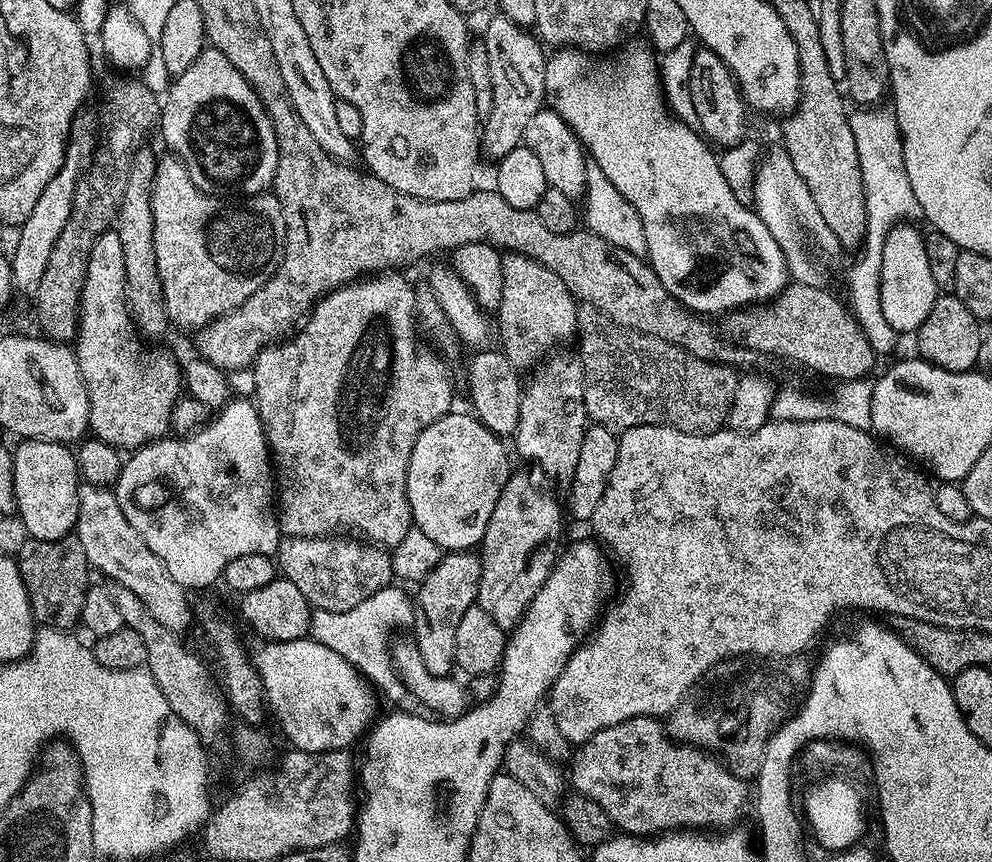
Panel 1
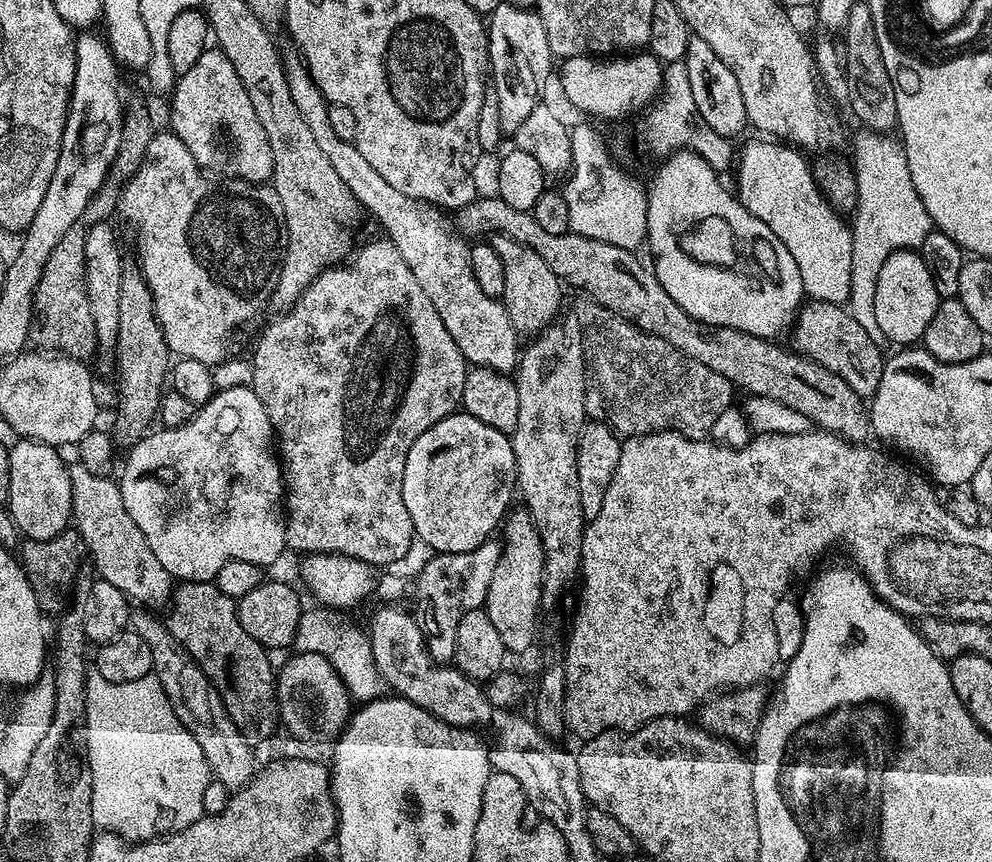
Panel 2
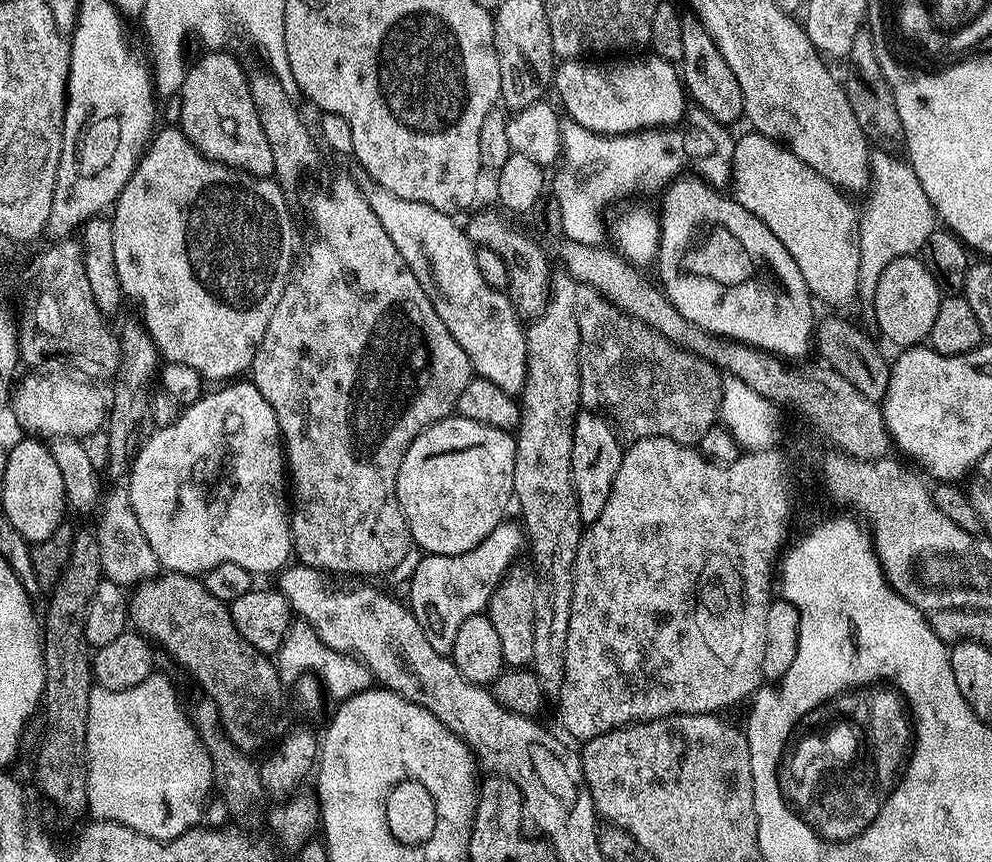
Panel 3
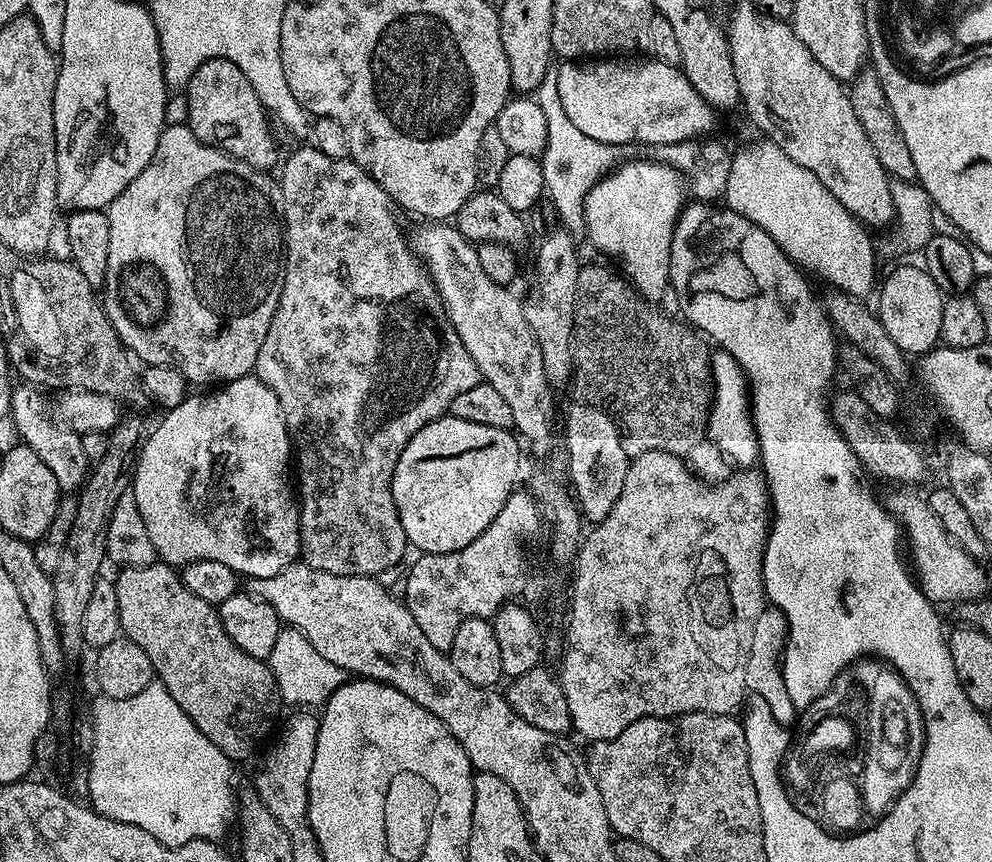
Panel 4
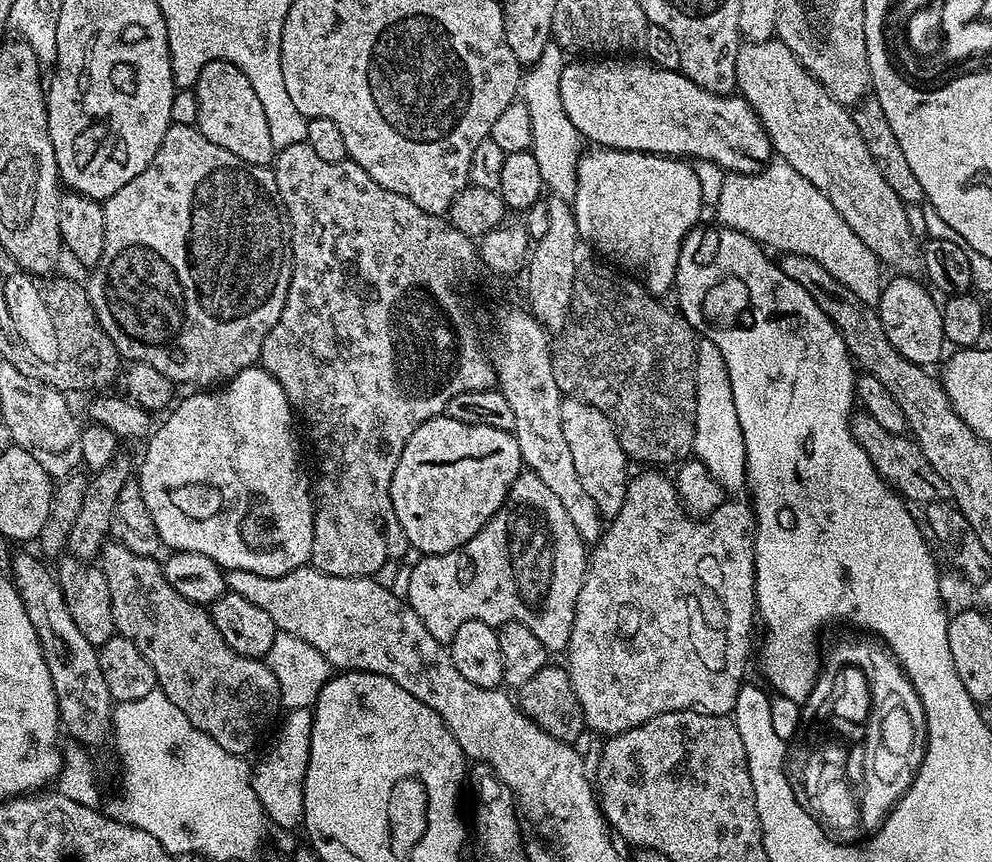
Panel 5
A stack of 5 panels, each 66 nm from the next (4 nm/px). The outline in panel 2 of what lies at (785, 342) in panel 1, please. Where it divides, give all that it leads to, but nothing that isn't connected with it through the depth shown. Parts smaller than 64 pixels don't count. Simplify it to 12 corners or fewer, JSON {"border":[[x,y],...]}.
{"border":[[812,300],[794,348],[861,398],[882,382],[885,353],[847,307]]}

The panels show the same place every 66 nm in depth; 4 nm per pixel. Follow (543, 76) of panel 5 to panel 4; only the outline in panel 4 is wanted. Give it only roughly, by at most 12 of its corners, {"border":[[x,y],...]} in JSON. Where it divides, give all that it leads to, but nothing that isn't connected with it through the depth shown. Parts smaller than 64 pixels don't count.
{"border":[[555,75],[534,98],[546,116],[544,191],[565,229],[584,232],[588,191],[621,163],[562,110]]}

